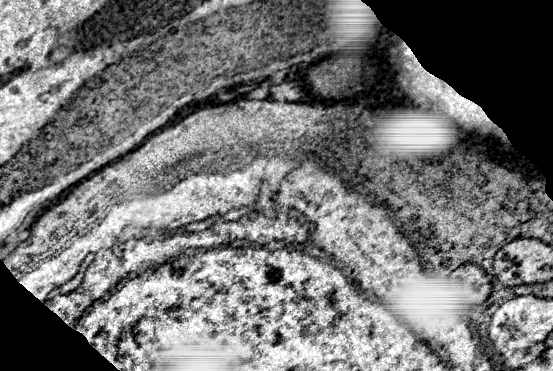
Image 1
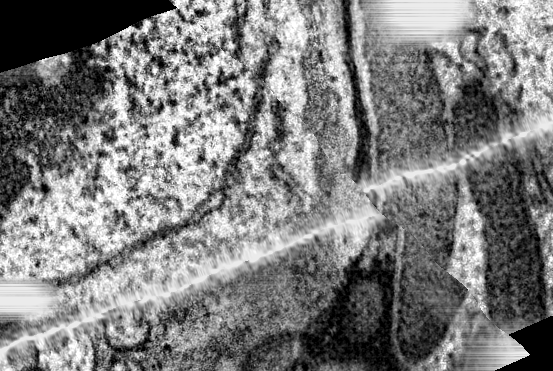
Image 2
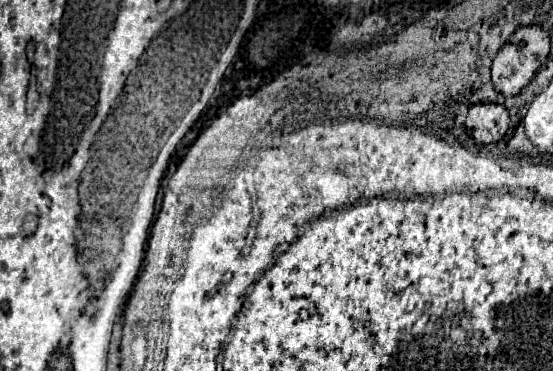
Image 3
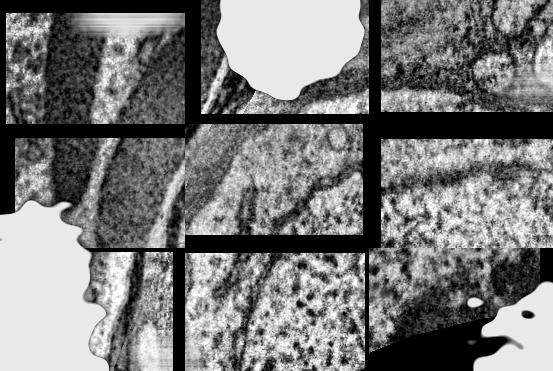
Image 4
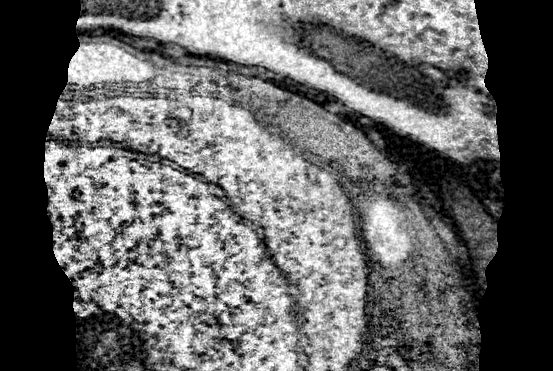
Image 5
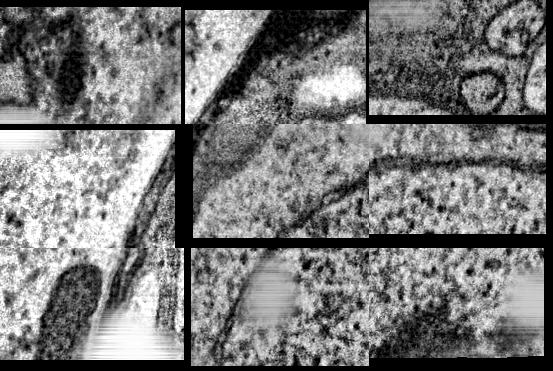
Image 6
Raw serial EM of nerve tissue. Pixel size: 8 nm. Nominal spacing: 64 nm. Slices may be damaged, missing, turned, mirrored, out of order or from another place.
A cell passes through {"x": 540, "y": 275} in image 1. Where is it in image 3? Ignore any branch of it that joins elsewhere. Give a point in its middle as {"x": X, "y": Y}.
{"x": 516, "y": 67}

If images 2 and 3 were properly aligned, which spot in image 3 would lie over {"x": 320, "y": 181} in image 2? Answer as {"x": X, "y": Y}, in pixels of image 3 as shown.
{"x": 232, "y": 186}

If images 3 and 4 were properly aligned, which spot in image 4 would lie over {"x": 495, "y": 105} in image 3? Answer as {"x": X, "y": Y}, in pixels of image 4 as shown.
{"x": 501, "y": 59}

